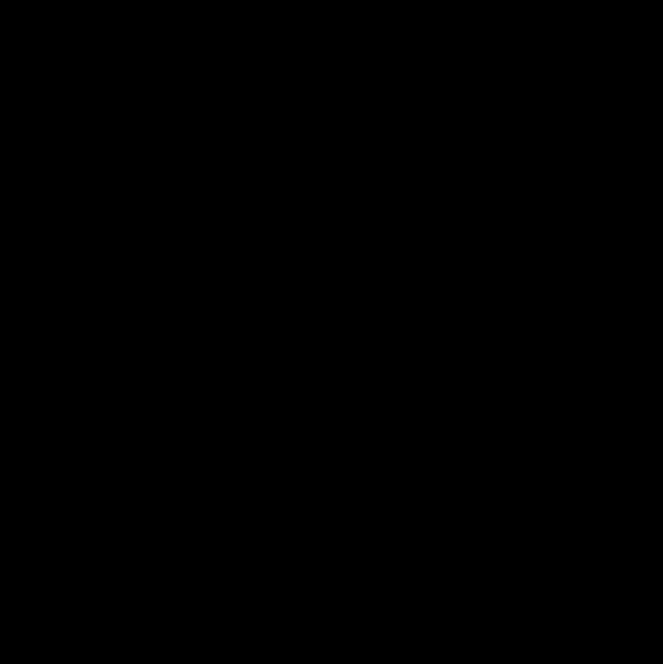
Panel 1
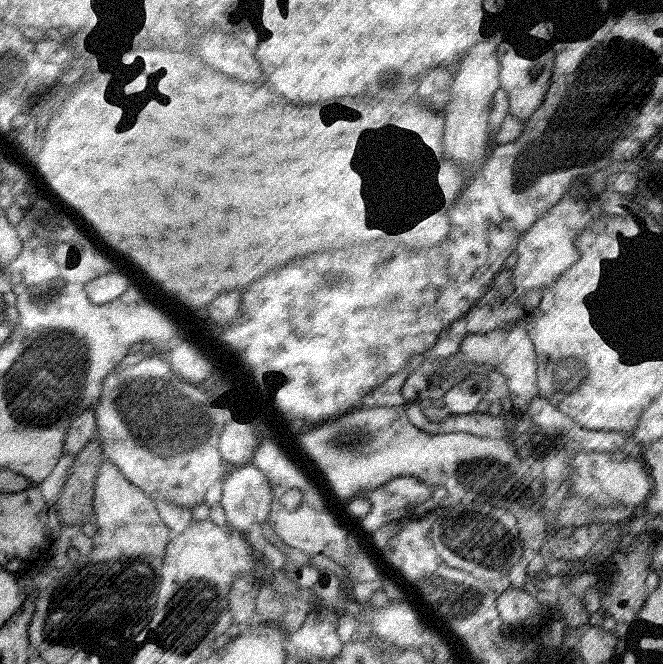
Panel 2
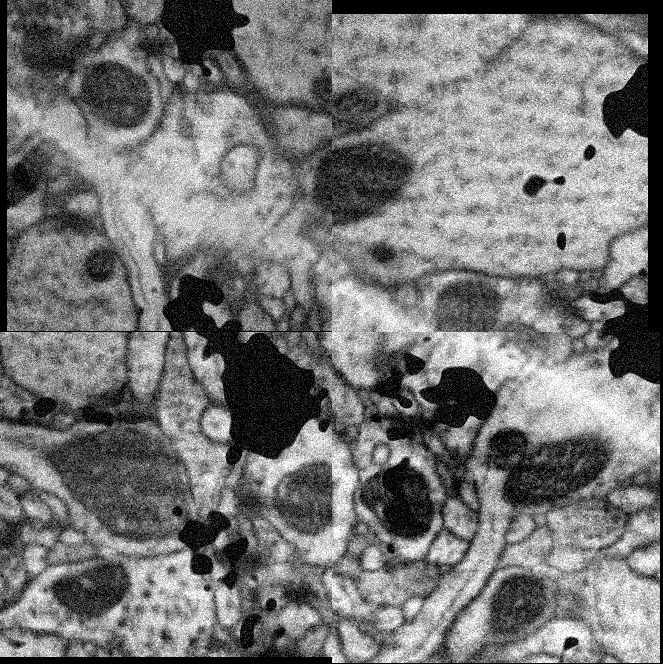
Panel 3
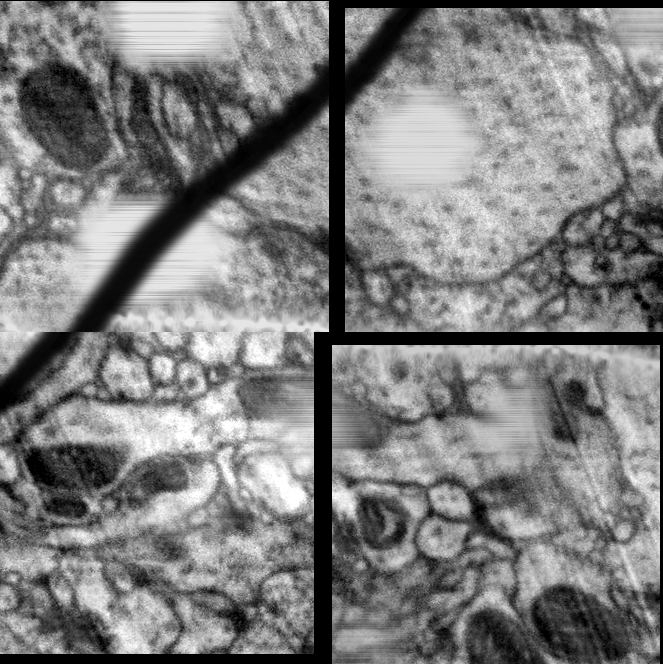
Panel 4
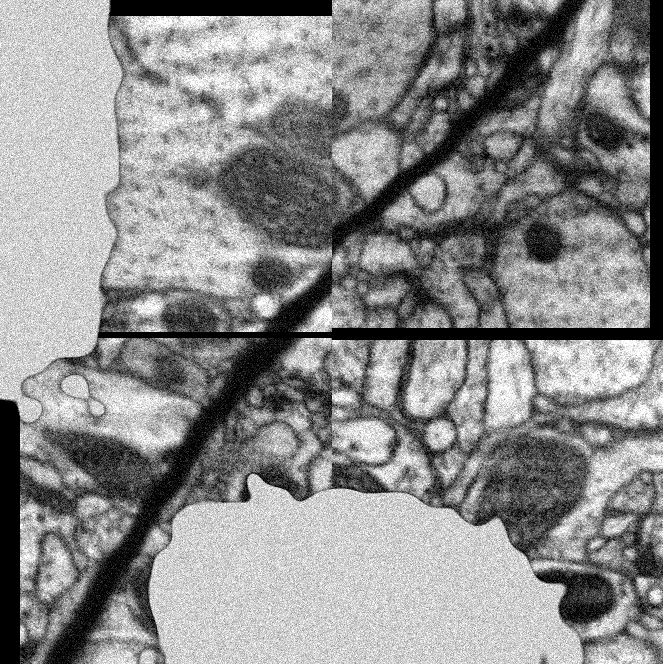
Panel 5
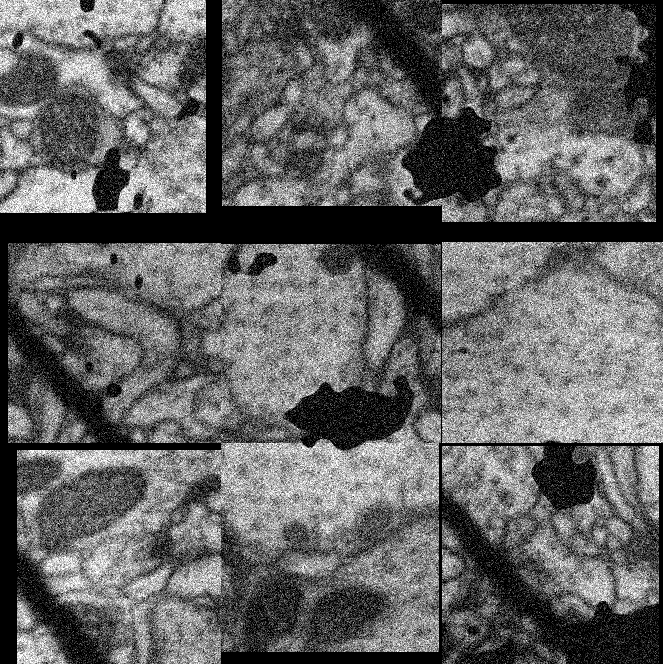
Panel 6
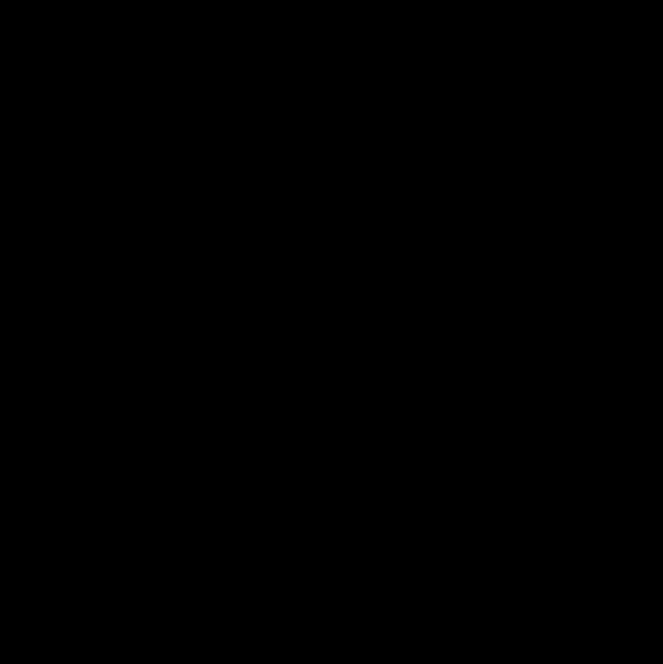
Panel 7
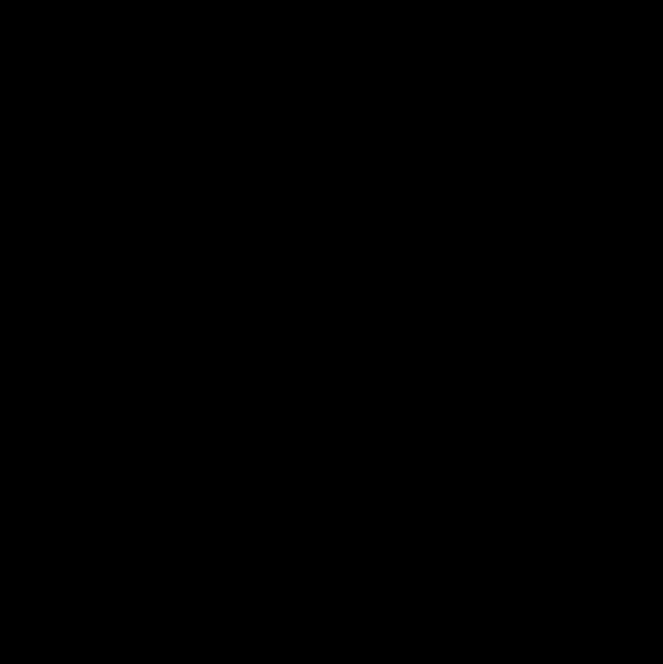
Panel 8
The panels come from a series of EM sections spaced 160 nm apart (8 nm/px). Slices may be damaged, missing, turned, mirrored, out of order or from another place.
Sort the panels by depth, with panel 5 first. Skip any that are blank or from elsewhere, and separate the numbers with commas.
5, 3, 6, 4, 2

